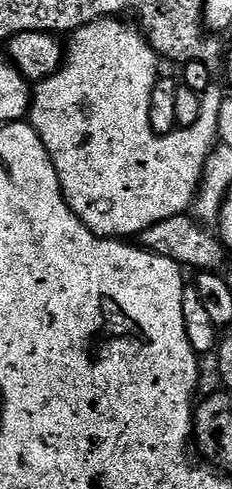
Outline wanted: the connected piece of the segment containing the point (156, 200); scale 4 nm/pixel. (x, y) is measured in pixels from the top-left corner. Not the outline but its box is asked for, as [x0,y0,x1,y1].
[27,17,215,239]

